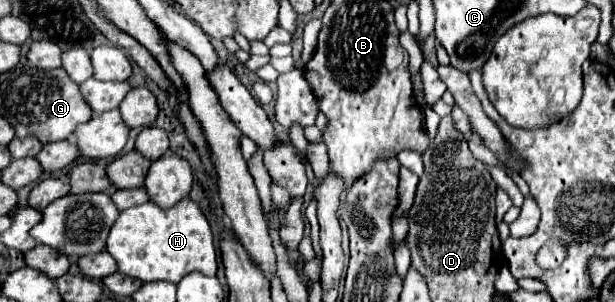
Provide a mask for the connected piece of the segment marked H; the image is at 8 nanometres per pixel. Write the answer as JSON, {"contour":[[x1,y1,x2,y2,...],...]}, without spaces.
{"contour":[[183,198,179,204,175,204,169,210,161,210,153,202,145,202,141,206,123,210,109,232,105,250,115,258,121,274,139,278,141,282,167,280,167,282,177,284,189,272,201,272,205,276,215,276,215,272,217,272,217,254,215,254,215,246,213,246,211,226,209,226,207,218,203,216,201,208,195,202,191,202,189,198]]}

